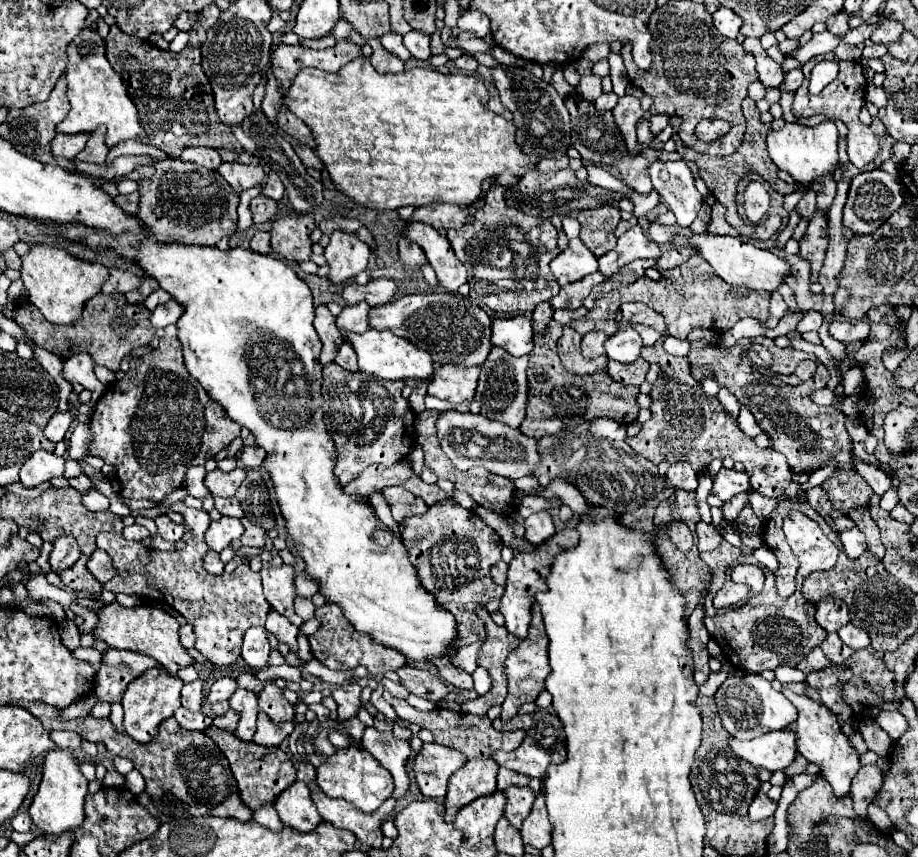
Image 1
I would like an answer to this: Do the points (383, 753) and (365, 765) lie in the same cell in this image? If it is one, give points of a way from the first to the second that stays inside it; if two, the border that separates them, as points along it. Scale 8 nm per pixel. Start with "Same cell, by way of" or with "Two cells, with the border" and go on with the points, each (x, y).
Two cells, with the border (361, 746), (379, 764), (382, 764), (382, 767), (385, 767), (390, 772), (394, 780), (392, 797)

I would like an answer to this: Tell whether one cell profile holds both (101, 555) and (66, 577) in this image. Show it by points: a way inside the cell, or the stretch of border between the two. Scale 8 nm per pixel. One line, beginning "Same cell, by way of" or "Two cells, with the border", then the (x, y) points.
Two cells, with the border (88, 560), (86, 565), (87, 570), (89, 570), (89, 572), (91, 572), (91, 574), (97, 580), (99, 580), (99, 582), (101, 582), (102, 585)

